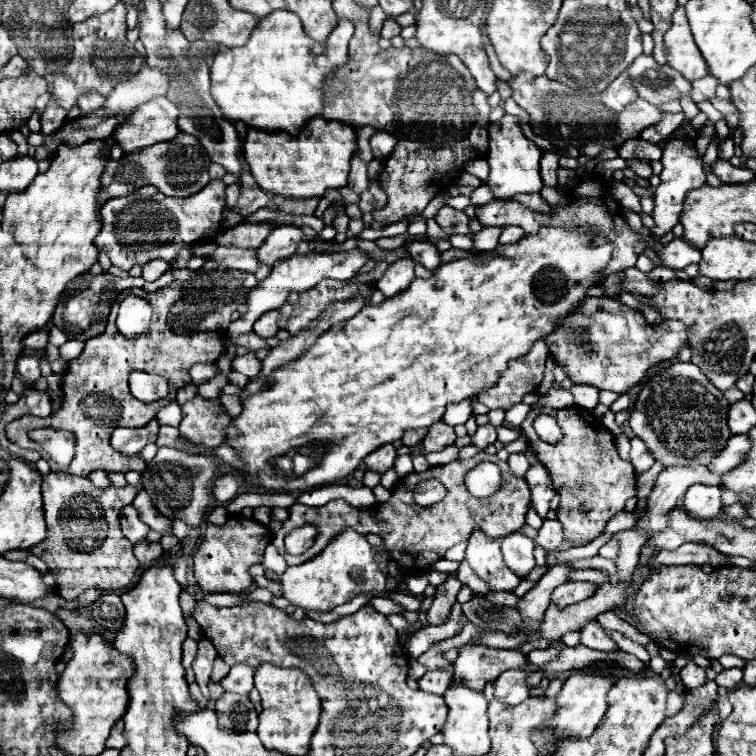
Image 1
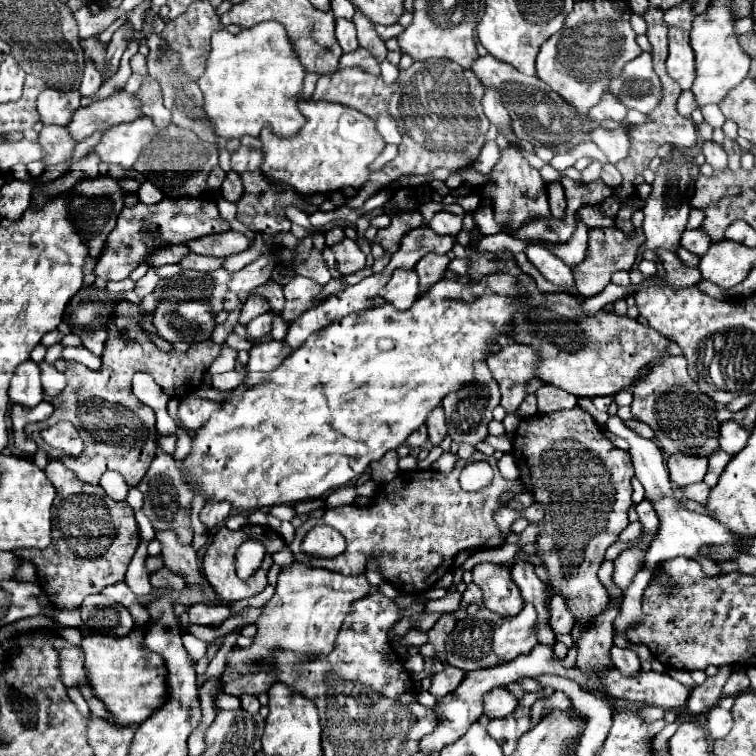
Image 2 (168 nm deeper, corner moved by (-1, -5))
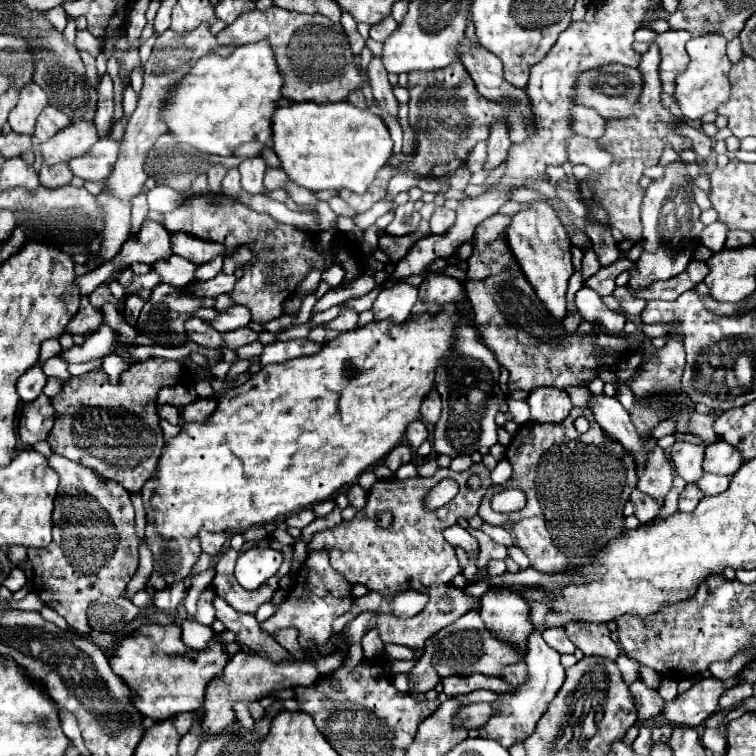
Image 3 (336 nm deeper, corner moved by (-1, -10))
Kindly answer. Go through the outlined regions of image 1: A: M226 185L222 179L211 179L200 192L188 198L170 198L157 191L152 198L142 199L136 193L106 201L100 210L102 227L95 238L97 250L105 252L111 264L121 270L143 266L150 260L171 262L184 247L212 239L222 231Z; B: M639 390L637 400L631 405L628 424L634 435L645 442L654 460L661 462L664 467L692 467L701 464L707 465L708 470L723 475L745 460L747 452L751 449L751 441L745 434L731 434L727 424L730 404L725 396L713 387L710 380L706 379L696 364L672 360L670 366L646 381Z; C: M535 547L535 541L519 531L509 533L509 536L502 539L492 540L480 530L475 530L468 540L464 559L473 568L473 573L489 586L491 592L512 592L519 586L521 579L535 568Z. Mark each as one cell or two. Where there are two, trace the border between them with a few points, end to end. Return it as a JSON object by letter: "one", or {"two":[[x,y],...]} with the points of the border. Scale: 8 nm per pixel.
{"A":"one","B":{"two":[[731,434],[723,449],[707,465]]},"C":{"two":[[500,539],[500,552],[503,561],[520,579]]}}

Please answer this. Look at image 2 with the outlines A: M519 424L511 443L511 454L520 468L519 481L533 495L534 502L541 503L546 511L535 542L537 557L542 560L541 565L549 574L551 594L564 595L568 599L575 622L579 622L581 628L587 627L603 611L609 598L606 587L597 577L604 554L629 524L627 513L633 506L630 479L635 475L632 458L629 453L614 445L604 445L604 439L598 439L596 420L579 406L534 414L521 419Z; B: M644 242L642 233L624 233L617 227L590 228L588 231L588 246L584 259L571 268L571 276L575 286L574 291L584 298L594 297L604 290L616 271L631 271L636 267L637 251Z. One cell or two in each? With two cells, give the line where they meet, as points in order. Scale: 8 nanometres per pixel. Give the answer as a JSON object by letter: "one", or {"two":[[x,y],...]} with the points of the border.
{"A":"one","B":"one"}

